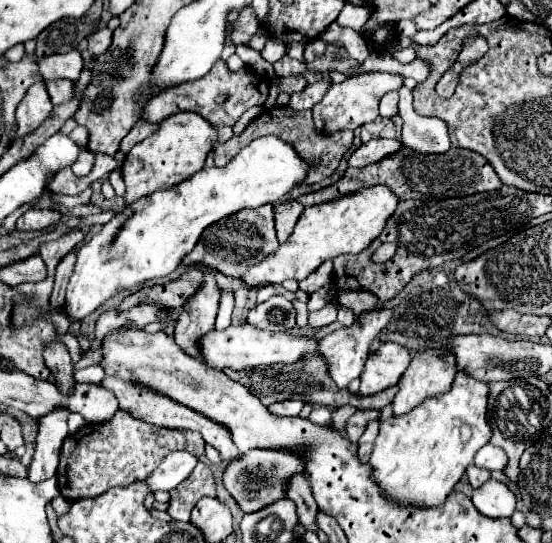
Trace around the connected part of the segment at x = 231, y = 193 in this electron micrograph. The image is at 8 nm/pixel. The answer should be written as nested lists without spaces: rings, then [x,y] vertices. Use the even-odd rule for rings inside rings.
[[[267,135],[243,147],[225,167],[201,169],[167,191],[151,193],[127,205],[89,243],[81,245],[83,259],[75,263],[67,289],[65,311],[69,321],[85,319],[121,289],[169,275],[211,223],[241,209],[257,209],[265,203],[281,201],[305,181],[311,167],[313,163],[301,159],[287,141]]]

